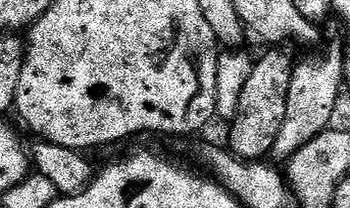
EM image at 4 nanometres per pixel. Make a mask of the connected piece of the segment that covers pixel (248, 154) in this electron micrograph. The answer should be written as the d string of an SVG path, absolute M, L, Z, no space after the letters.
M272 47L269 53L255 58L250 79L238 97L238 111L230 118L232 130L228 133L227 148L243 161L259 161L272 153L274 139L286 123L286 99L290 96L290 81L297 62L287 53L287 48Z

